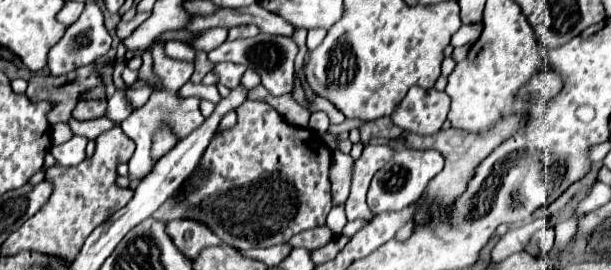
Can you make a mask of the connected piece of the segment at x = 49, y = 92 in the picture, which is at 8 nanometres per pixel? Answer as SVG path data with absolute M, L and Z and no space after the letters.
M81 66L79 70L73 70L65 76L45 76L45 74L33 74L29 78L27 96L31 100L51 100L55 102L55 112L51 112L51 124L67 122L71 118L71 112L75 108L77 96L91 88L101 84L101 76L97 74L97 66Z

